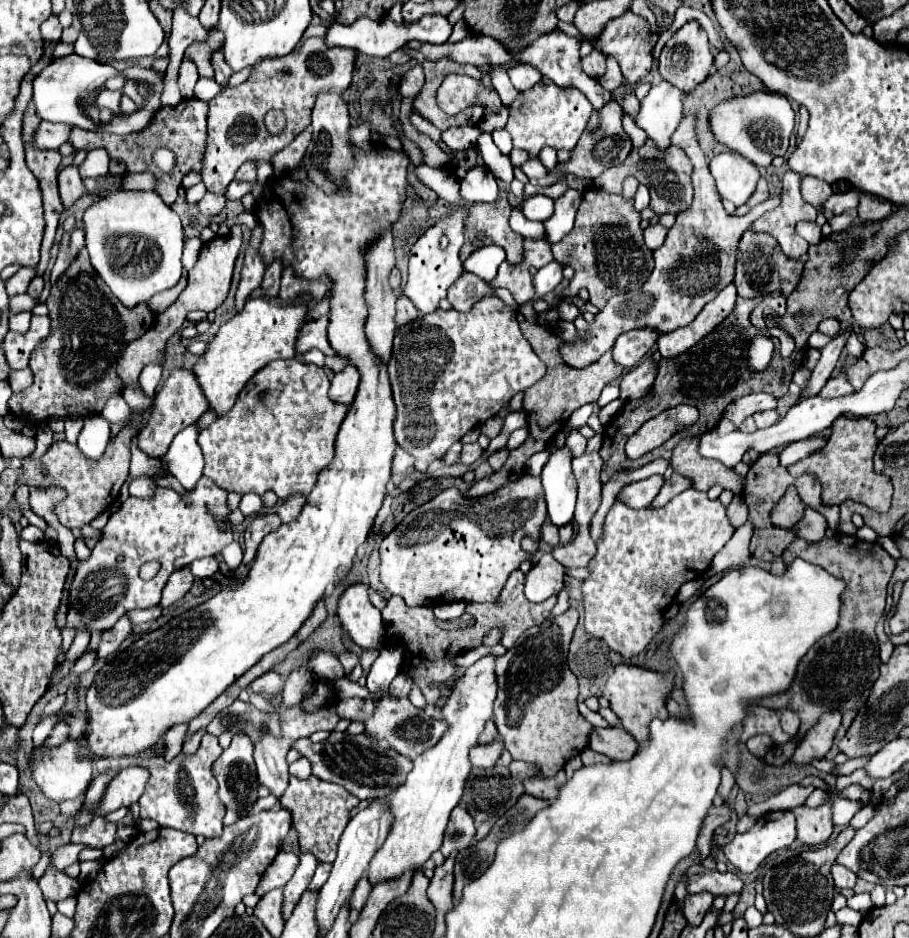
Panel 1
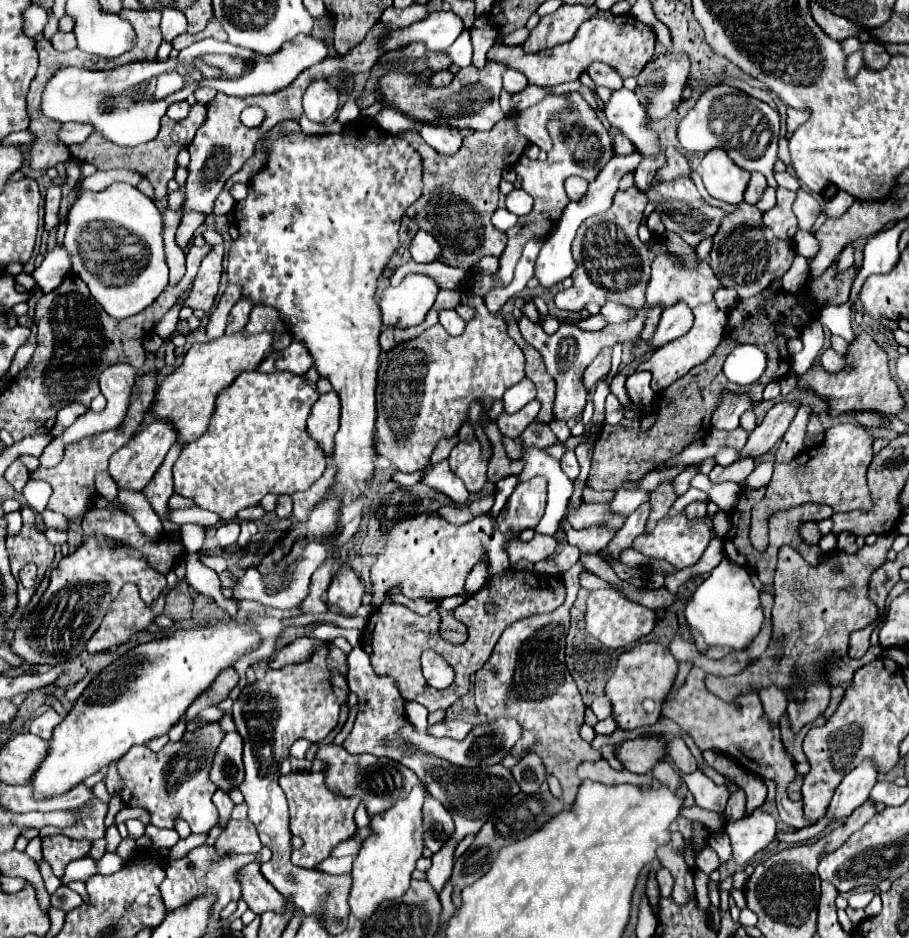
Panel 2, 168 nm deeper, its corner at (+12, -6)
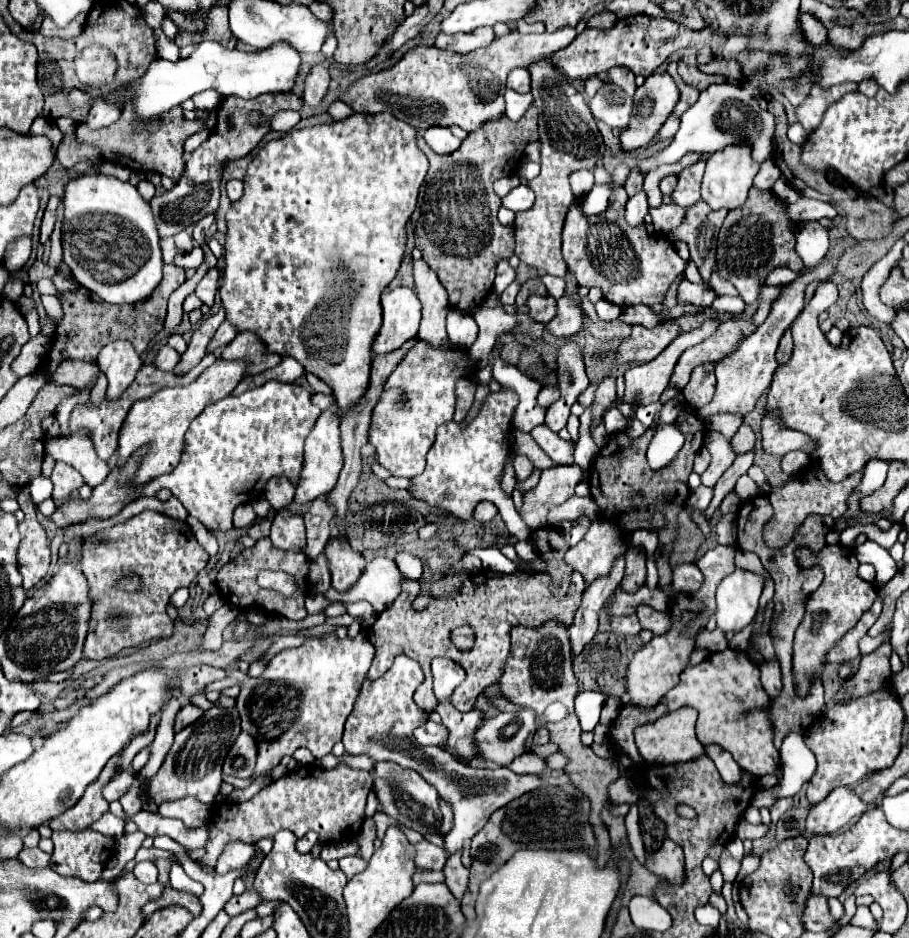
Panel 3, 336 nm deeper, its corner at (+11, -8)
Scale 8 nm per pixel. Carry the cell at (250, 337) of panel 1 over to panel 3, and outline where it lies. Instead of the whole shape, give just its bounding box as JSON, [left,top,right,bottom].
[119,358,247,484]

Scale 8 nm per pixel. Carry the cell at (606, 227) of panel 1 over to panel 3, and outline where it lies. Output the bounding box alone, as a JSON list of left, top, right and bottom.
[563,188,687,306]

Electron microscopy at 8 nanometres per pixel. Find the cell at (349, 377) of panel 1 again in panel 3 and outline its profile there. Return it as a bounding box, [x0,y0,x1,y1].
[295,410,343,504]

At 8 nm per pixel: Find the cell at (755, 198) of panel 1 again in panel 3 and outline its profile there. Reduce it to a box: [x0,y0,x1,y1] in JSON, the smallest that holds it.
[753,160,781,190]

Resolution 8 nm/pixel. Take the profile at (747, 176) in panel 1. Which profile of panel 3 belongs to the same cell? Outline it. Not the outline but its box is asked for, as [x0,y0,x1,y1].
[701,146,759,208]

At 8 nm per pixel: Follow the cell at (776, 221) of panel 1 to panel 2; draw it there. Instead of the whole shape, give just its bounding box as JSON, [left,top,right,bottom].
[764,186,798,240]

